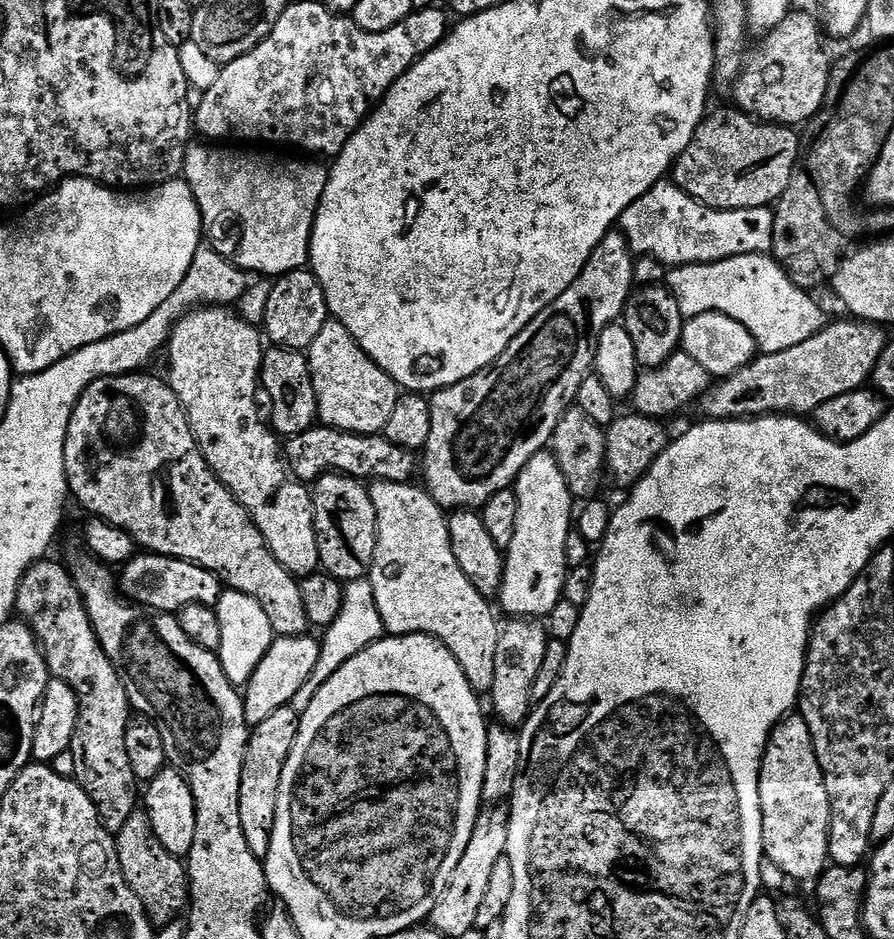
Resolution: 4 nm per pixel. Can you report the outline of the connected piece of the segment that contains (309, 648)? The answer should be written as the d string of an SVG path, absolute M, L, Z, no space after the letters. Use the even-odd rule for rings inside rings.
M277 636L272 641L270 650L264 655L262 662L258 662L258 670L254 670L242 692L249 725L266 722L266 718L270 718L274 710L289 707L294 694L298 694L298 690L302 690L304 683L312 677L314 666L318 666L320 653L320 640L314 636Z

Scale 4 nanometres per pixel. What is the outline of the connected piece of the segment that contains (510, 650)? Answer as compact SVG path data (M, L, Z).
M512 618L507 622L509 624L505 623L500 630L498 654L494 654L494 686L490 699L492 708L496 711L495 719L499 723L520 726L534 707L534 681L538 678L538 670L542 670L550 633L536 618Z

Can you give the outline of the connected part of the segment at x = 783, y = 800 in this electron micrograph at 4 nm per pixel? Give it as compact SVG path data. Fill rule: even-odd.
M799 714L785 716L768 738L764 761L760 764L760 801L767 863L777 864L796 880L816 882L830 864L830 797L815 757L810 730Z

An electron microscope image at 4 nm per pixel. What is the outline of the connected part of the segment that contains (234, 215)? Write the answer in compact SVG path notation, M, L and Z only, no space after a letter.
M199 143L185 151L182 176L188 181L203 223L216 228L217 234L228 240L236 239L236 267L248 274L257 272L260 278L279 278L287 272L307 269L312 250L312 228L316 224L320 199L328 185L329 169L312 158L267 160L264 156L251 156L248 152L231 152L228 146Z

